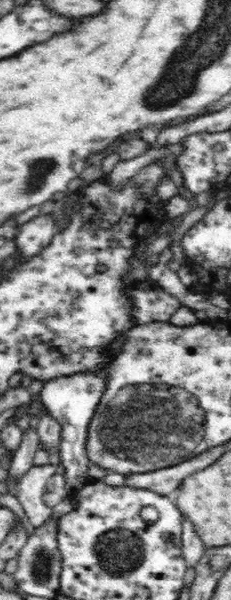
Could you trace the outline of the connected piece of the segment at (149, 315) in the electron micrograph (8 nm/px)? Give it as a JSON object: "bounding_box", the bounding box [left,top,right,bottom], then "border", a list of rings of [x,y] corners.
{"bounding_box":[124,278,182,330],"border":[[[151,278],[132,282],[125,287],[124,296],[129,306],[129,330],[155,322],[170,323],[171,316],[182,306],[177,297]]]}

